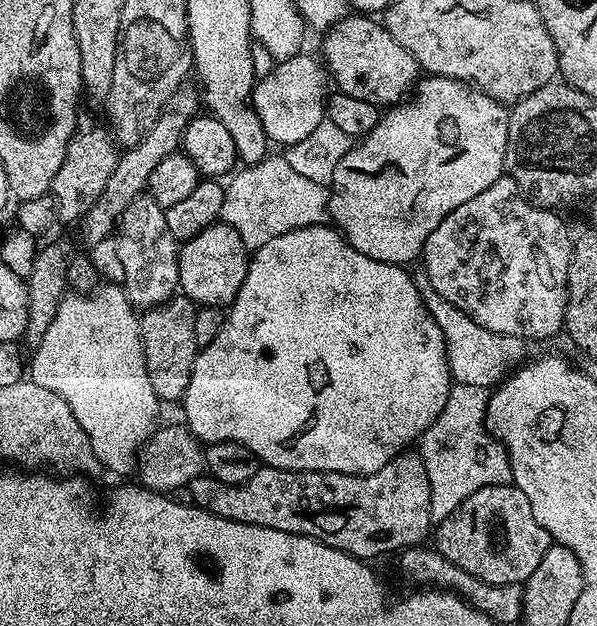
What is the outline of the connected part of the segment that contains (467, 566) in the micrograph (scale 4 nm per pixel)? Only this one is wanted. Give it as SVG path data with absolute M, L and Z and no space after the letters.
M514 484L478 488L474 496L466 496L462 504L446 520L435 527L435 549L440 551L450 564L458 564L462 572L470 572L486 584L523 584L542 564L542 556L553 546L553 540L534 520L534 508Z

